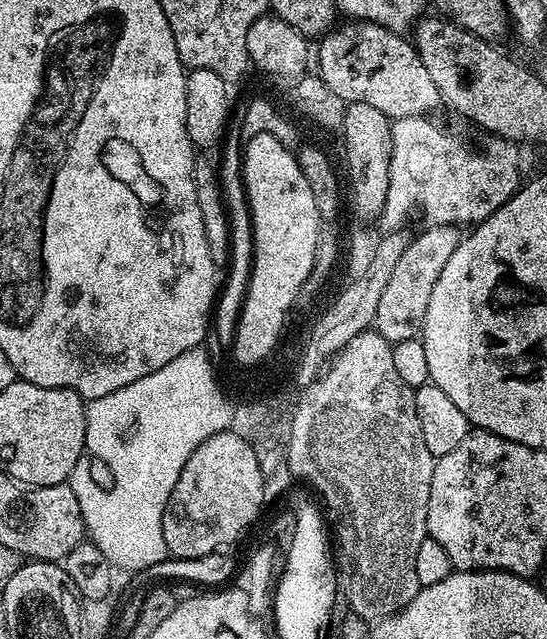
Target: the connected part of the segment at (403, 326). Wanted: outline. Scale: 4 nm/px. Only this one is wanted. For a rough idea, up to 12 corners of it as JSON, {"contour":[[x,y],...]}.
{"contour":[[432,224],[382,282],[373,327],[392,346],[421,333],[432,286],[460,239]]}

